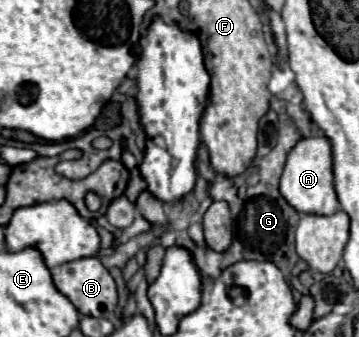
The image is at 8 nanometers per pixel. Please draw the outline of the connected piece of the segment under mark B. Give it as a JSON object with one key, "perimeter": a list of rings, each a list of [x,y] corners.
{"perimeter":[[[86,257],[86,259],[76,259],[70,263],[58,265],[52,269],[52,277],[54,277],[54,285],[58,287],[58,291],[62,291],[82,315],[114,319],[114,309],[118,305],[116,283],[98,257]]]}

